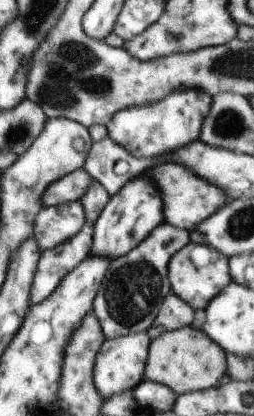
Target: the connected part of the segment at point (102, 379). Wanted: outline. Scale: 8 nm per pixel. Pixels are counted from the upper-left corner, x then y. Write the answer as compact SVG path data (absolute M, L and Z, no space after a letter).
M144 333L122 335L118 338L105 339L94 361L94 386L104 399L130 391L145 381L145 364L151 338Z

